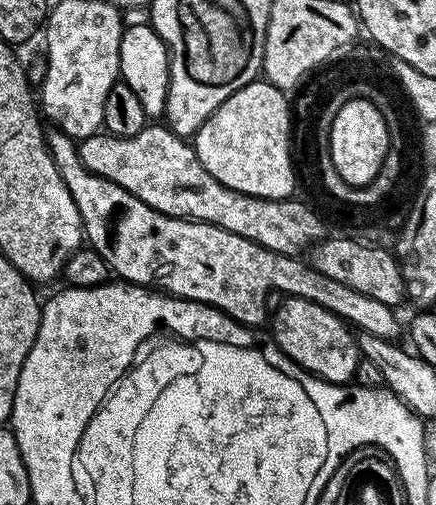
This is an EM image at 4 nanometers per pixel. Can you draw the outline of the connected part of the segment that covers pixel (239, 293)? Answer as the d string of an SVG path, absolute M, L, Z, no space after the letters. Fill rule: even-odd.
M55 129L49 130L46 138L58 173L66 189L70 189L74 205L78 205L87 246L94 248L108 262L111 274L123 282L217 307L253 329L269 318L266 295L271 290L282 290L285 296L297 295L330 309L357 332L374 333L374 337L393 341L401 338L402 319L400 323L394 308L334 281L334 277L326 277L326 273L318 273L307 258L280 255L218 225L159 212L120 185L92 173L82 163L77 140Z

